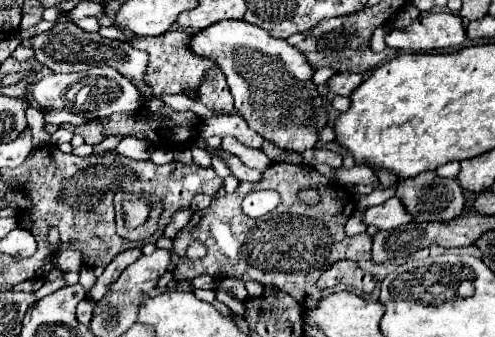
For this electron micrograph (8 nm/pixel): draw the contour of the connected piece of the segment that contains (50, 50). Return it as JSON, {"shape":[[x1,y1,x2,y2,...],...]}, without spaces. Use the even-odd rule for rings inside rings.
{"shape":[[54,24,48,32,38,34,32,40,32,48,36,52,36,60,48,66,52,72,84,72,86,68,98,68,98,66,110,66,116,68,126,80,138,82,142,86,148,86,146,80,146,64,148,56,142,50,136,50,130,46,130,42,122,40,110,40,100,36,98,32,86,32,78,28,76,24]]}

